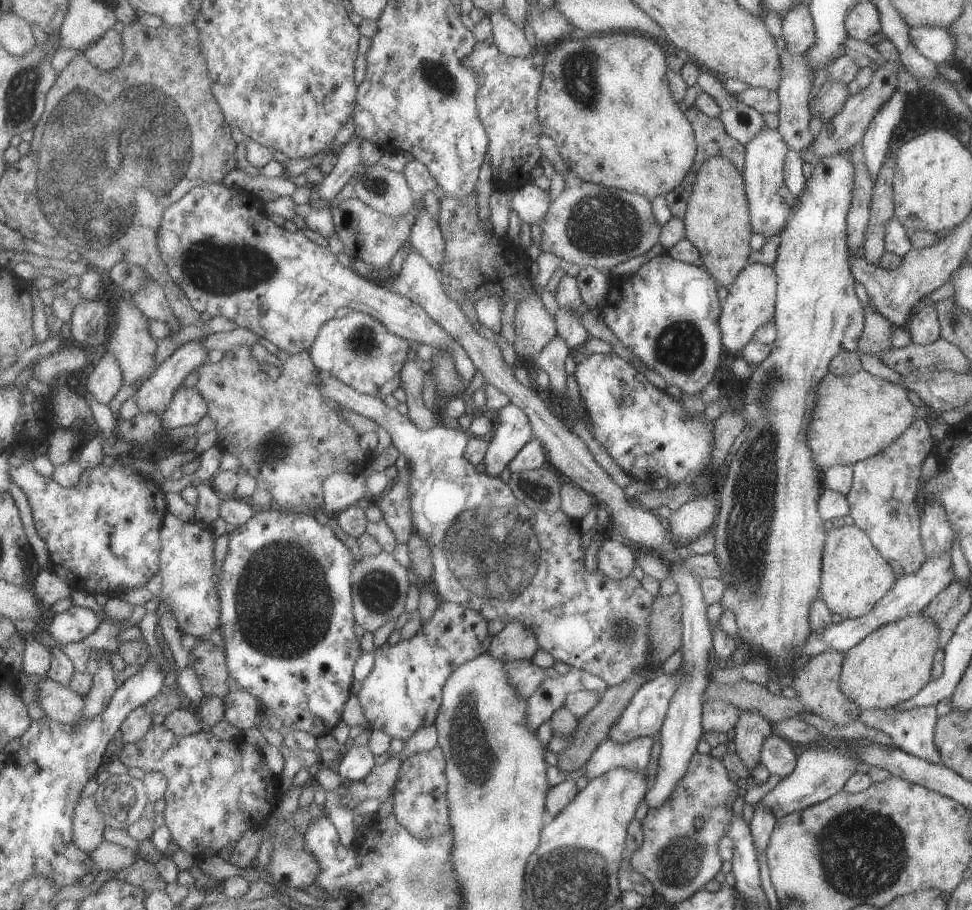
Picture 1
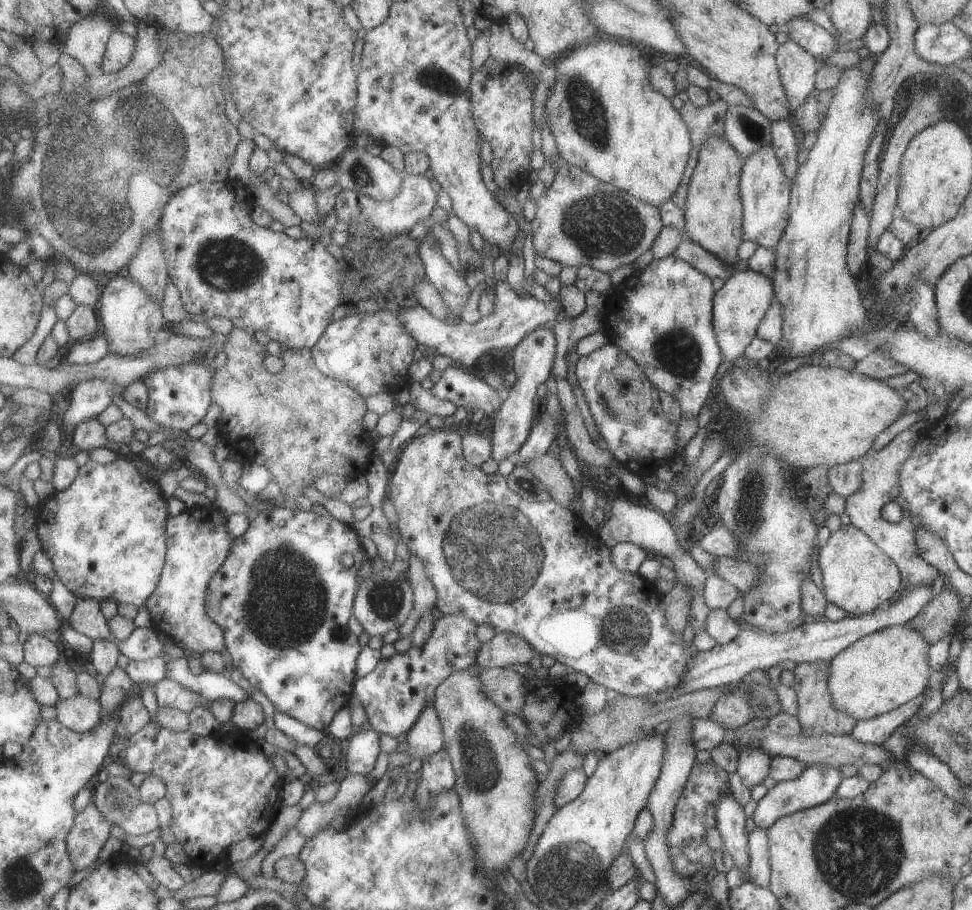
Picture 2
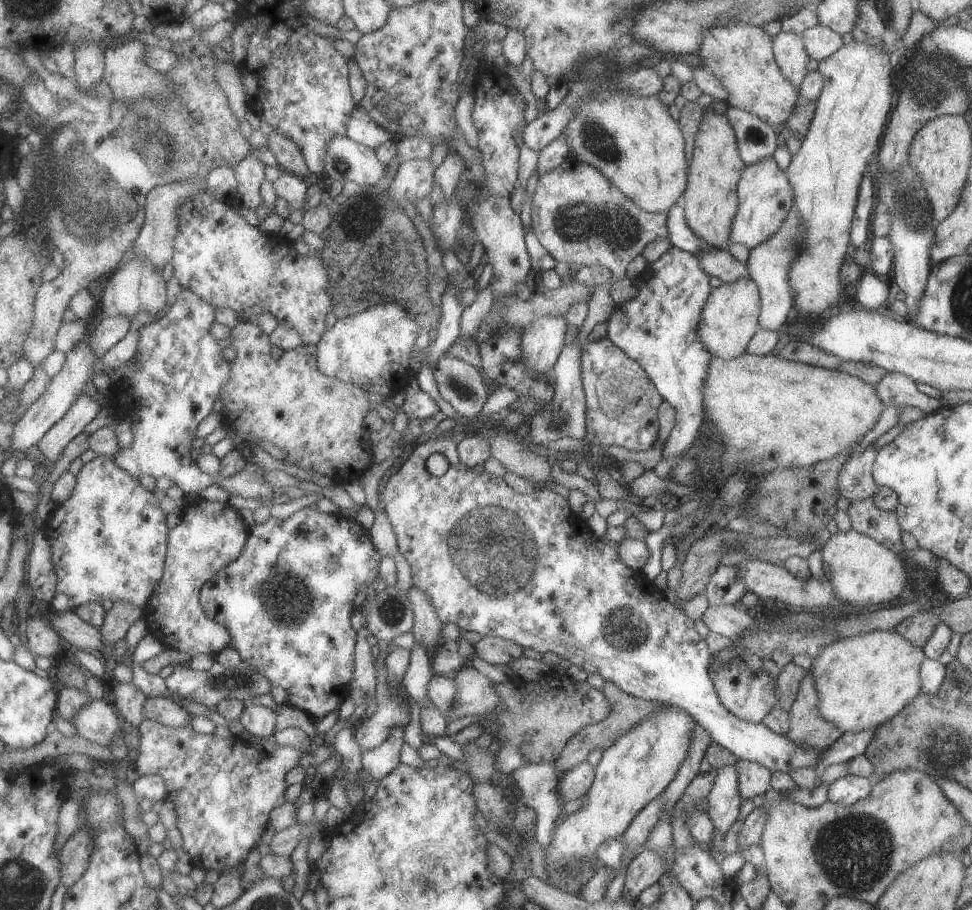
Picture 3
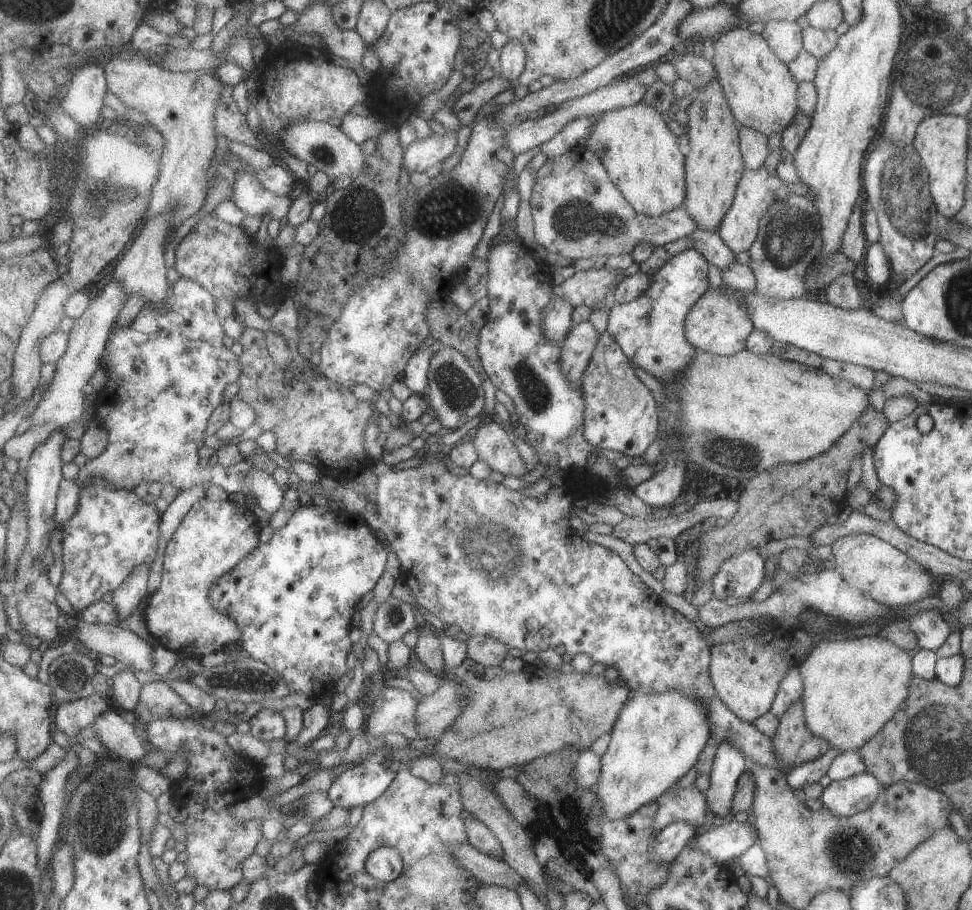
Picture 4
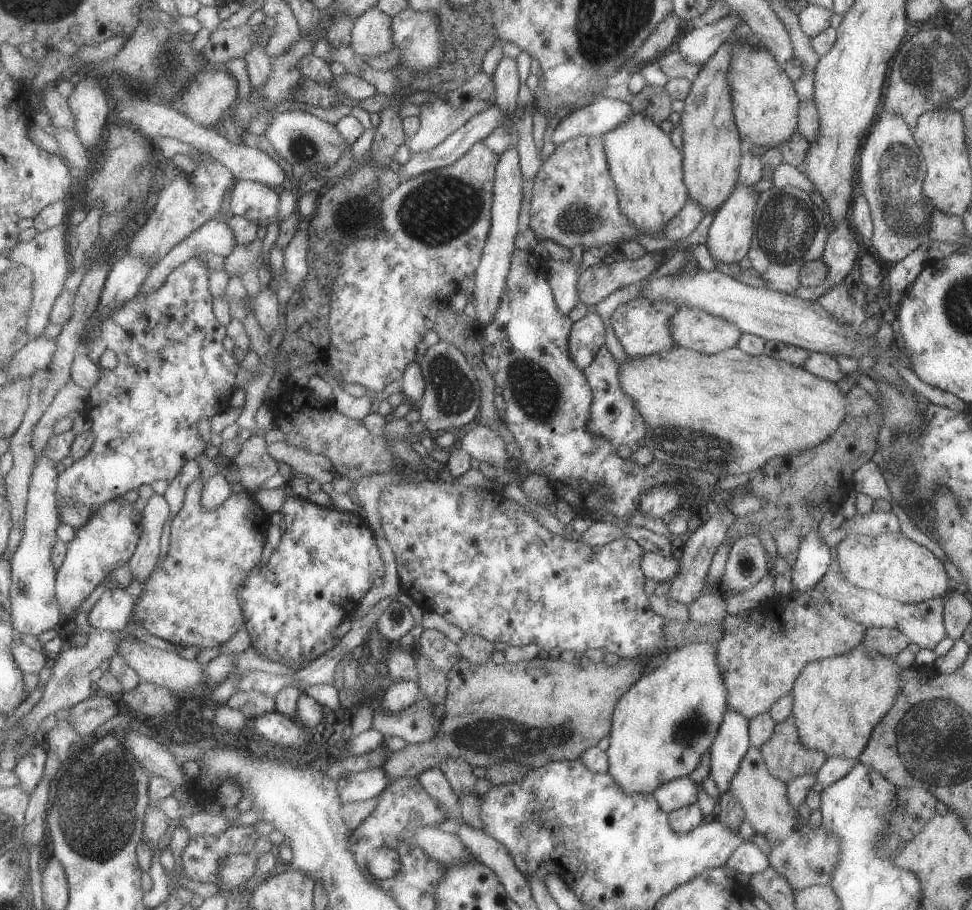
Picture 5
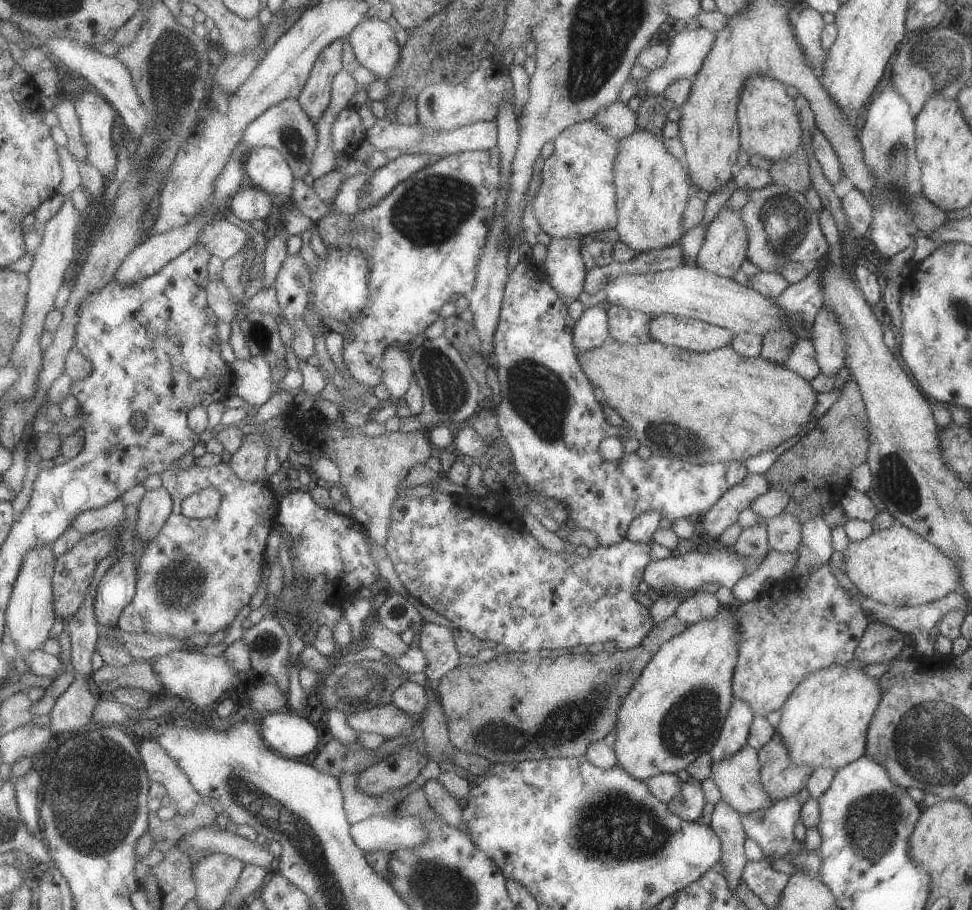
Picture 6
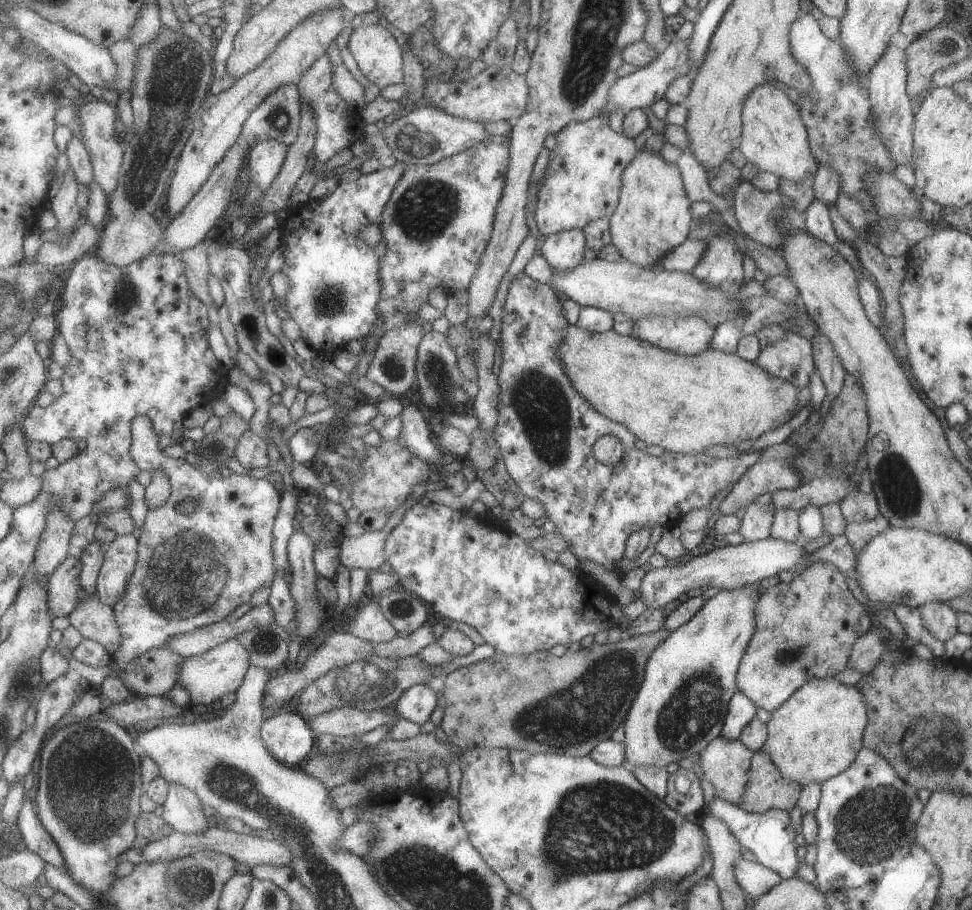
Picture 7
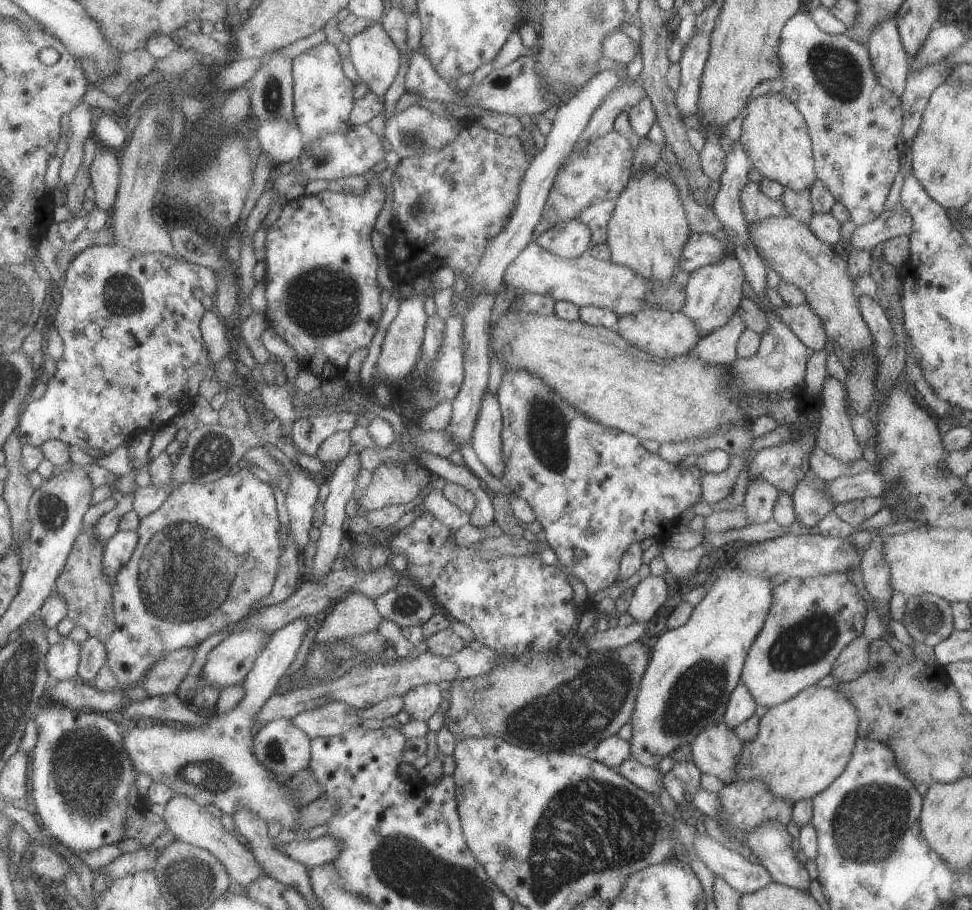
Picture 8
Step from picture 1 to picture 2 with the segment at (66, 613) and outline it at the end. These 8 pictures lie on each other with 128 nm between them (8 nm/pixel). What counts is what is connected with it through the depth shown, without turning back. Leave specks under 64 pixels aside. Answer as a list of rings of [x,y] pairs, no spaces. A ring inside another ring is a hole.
[[[78,598],[67,624],[93,641],[114,639],[108,619],[101,612],[101,601],[95,599]],[[135,627],[135,632],[127,640],[116,640],[119,652],[122,652],[122,654],[133,661],[165,656],[165,648],[159,642],[157,633],[153,628]]]

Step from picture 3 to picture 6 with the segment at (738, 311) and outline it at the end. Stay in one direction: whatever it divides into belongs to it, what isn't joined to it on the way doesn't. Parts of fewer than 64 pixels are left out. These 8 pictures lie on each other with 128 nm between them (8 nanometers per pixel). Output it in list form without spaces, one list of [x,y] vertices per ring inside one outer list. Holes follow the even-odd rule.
[[[661,314],[651,318],[649,336],[651,341],[663,345],[703,353],[730,345],[735,335],[725,328],[703,321]]]

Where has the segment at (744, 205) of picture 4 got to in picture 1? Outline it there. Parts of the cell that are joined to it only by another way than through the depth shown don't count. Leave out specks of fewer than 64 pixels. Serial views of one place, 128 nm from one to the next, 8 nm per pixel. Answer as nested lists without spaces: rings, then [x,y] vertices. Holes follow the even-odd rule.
[[[767,126],[744,144],[744,168],[741,172],[753,233],[764,238],[775,235],[785,224],[791,206],[796,201],[784,183],[783,163],[788,146],[777,129]]]

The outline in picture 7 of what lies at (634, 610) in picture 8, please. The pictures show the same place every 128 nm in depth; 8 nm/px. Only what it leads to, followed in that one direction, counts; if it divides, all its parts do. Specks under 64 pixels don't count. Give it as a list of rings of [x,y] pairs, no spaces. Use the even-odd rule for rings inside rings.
[[[771,537],[738,545],[725,545],[702,555],[692,555],[687,562],[650,569],[641,579],[640,597],[646,608],[659,608],[679,598],[681,594],[695,592],[700,587],[717,587],[726,591],[738,589],[752,582],[759,582],[767,576],[775,576],[783,570],[794,570],[795,565],[806,555],[805,549],[801,550],[801,541],[792,543]]]

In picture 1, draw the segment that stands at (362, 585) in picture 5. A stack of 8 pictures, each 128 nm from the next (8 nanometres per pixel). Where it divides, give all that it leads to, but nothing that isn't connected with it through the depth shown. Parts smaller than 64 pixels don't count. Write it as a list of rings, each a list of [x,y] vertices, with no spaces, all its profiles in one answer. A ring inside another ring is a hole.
[[[258,510],[247,524],[230,528],[229,554],[227,555],[218,586],[222,613],[220,616],[220,629],[225,639],[225,649],[228,660],[230,676],[239,683],[242,688],[253,693],[264,709],[262,722],[279,732],[281,735],[301,730],[314,737],[327,736],[335,730],[335,726],[341,722],[345,705],[351,698],[353,690],[354,670],[357,661],[364,653],[361,642],[355,634],[356,613],[354,612],[354,586],[353,569],[356,567],[355,557],[344,542],[341,542],[335,532],[328,525],[321,526],[317,517],[312,512],[281,510]]]

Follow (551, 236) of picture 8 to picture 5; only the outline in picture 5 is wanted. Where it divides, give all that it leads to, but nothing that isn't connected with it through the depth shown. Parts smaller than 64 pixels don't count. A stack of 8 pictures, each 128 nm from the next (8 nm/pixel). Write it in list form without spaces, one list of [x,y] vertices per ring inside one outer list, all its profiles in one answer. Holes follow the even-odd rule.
[[[571,258],[563,262],[550,260],[548,264],[551,273],[550,283],[557,304],[562,313],[569,315],[580,301],[578,282],[583,266],[575,266]]]

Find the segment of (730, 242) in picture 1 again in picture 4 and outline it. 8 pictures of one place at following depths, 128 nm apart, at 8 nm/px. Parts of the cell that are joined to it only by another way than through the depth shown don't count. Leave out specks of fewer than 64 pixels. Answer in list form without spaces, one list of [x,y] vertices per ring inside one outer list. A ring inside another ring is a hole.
[[[717,78],[700,91],[695,90],[691,100],[686,110],[689,151],[684,156],[686,189],[683,208],[697,229],[715,233],[731,206],[738,180],[745,169],[740,155],[737,122]]]

